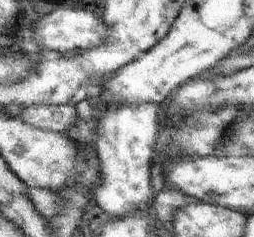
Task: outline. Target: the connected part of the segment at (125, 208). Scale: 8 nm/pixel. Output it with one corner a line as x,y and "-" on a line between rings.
149,102
139,105
109,105
97,119
95,149
99,159
101,185
91,189
91,197
111,219
125,217
151,207
158,188
151,179
151,159
157,141
160,105

